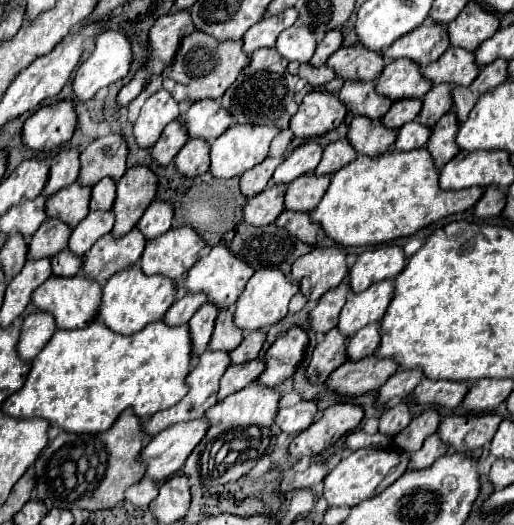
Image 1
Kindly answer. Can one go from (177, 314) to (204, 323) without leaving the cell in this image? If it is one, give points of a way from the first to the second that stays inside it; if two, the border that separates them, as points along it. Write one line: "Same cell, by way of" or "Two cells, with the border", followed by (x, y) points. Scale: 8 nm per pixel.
Two cells, with the border (189, 323), (189, 321), (192, 319), (192, 316), (194, 316), (194, 314), (198, 311), (198, 308), (200, 308), (200, 306), (203, 306), (208, 300)

